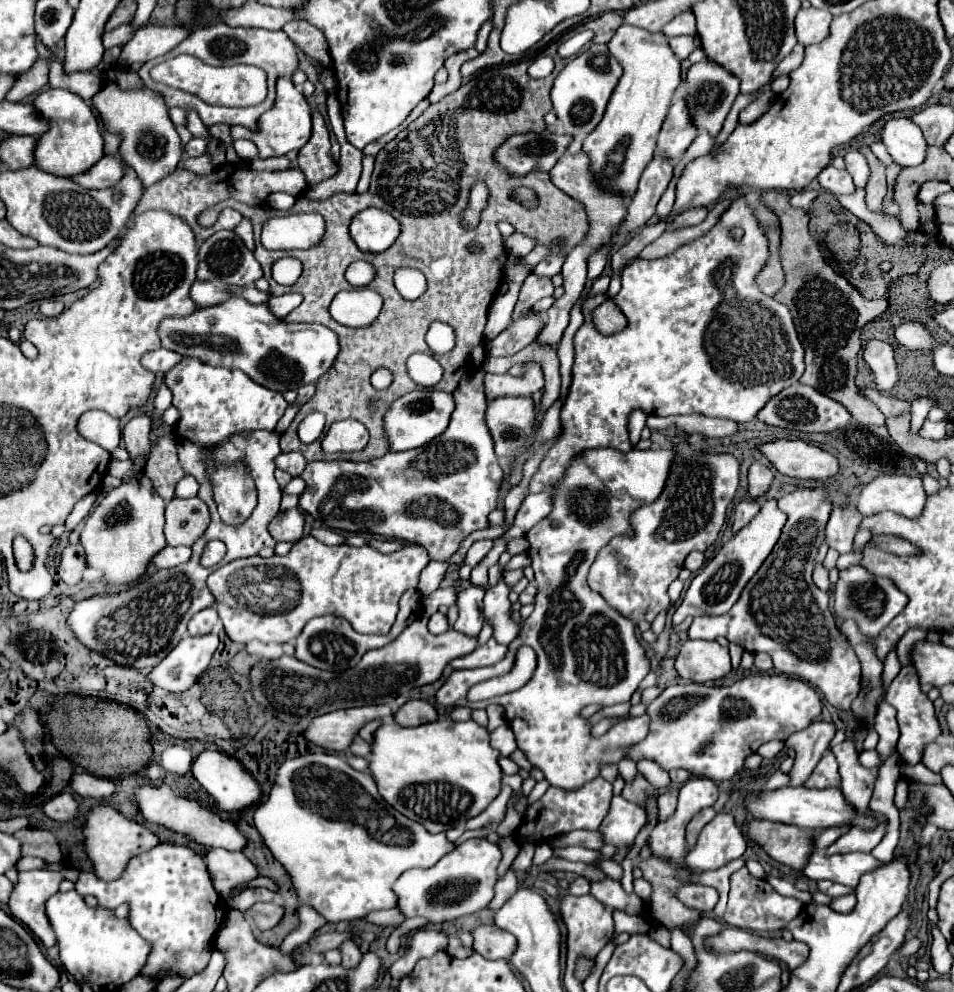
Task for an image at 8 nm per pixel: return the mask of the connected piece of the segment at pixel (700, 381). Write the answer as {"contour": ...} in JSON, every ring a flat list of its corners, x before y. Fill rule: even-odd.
{"contour":[[734,196,728,210,704,236,680,246,664,258,634,258,624,266,622,290,612,298,628,320,624,330,610,336,600,334,592,324,591,312,605,301,605,295,588,298,582,304,584,324,574,336,576,358,572,366,572,386,560,414,562,434,534,474,530,492,542,492,556,484,578,452,588,448,632,450,628,440,628,416,636,408,654,416,704,414,742,424,756,420,756,414,772,396,798,382,804,372,804,348,798,340,792,314,784,304,760,292,756,284,756,276,768,256,766,230,756,220,744,196],[730,226,744,228,742,240,730,238]]}

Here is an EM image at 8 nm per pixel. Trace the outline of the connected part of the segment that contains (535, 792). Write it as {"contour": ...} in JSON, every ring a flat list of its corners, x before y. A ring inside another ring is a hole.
{"contour":[[546,779,536,782,534,788,527,796,528,803,532,804,535,801,539,800,544,795,549,786,550,784]]}

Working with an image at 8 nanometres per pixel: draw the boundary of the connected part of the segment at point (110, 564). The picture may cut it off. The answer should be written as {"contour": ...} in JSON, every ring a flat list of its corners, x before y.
{"contour":[[140,470,126,476,122,484,108,492,108,496,88,516,80,542,86,550,88,566,100,568,112,590,122,590,138,582,146,574,152,556,166,546,164,540,164,500,158,496,150,478]]}

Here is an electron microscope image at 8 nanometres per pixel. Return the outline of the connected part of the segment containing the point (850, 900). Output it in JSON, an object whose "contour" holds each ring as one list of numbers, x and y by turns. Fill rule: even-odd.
{"contour":[[855,894,832,898,832,902,830,902,830,908,836,912,850,912,854,906,856,906]]}

